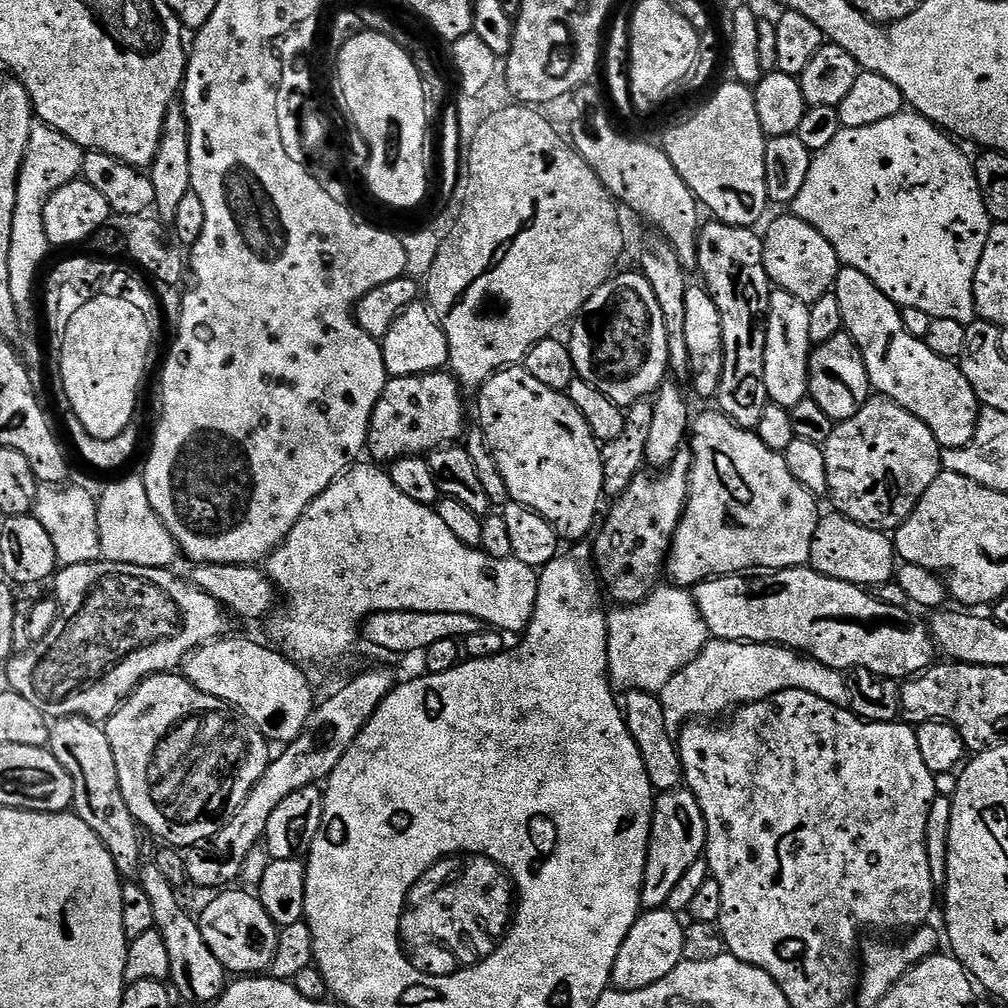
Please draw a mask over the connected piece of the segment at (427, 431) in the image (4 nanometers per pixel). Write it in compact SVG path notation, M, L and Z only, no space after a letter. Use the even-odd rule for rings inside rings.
M448 370L427 372L417 376L391 377L374 406L372 420L369 422L366 448L369 453L372 451L371 459L376 462L391 462L400 460L403 456L424 456L433 448L459 441L465 431L463 395L465 396L465 393L460 387L460 381Z

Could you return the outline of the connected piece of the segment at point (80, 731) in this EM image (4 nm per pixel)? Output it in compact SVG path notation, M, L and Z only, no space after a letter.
M61 716L51 721L48 730L48 751L62 762L66 774L72 779L72 808L76 816L98 834L98 838L110 850L114 866L121 877L132 878L142 867L140 860L141 829L136 823L118 782L118 766L114 762L114 750L110 750L107 731L97 721L81 716Z

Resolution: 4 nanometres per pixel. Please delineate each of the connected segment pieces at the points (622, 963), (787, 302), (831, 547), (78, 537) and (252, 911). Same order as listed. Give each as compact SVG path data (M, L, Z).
M667 906L641 911L640 915L636 917L634 926L630 926L630 930L618 950L618 958L614 958L611 987L615 991L633 992L642 990L646 986L654 986L654 982L666 978L666 974L670 974L670 970L674 970L680 965L681 960L684 959L684 930L686 927L685 921L682 922L680 919L681 917Z
M773 291L768 299L768 311L764 325L766 334L766 390L769 401L786 409L795 409L808 396L808 357L812 355L810 342L810 310L794 294Z
M839 514L821 515L812 539L811 567L824 576L861 586L887 584L898 567L894 540L887 531L855 524Z
M40 486L36 489L34 515L50 534L54 542L57 565L69 568L79 564L92 564L101 559L98 538L98 500L84 488L64 488L65 486Z
M224 890L219 894L213 895L216 897L214 897L201 912L198 912L202 938L206 938L206 946L210 946L210 950L214 950L214 958L218 958L218 962L222 962L222 966L227 968L229 973L267 973L272 967L272 959L276 953L276 938L278 935L276 924L270 918L270 914L266 914L259 895L252 893L251 896L248 892L228 891L232 890Z

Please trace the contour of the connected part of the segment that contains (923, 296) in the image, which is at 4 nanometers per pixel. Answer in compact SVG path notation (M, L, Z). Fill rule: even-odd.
M915 110L899 112L894 114L894 118L882 118L882 122L874 122L874 126L841 128L838 138L834 138L834 142L830 142L826 150L813 155L810 174L806 174L806 183L790 208L798 218L802 218L802 222L810 222L810 226L817 228L822 238L826 238L826 242L834 246L834 254L838 254L843 267L862 270L862 274L866 274L866 278L870 278L870 282L874 282L874 286L878 286L878 290L882 290L886 298L893 300L897 308L922 310L934 320L951 318L953 322L967 326L978 318L974 302L974 274L978 274L978 262L982 262L982 250L986 250L986 238L994 221L984 205L975 163L971 159L968 161L967 154L959 146L961 147L949 133L936 127Z

